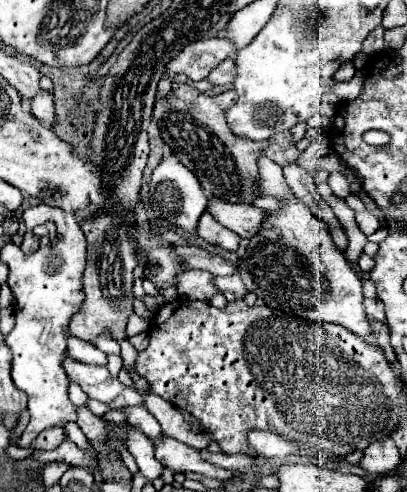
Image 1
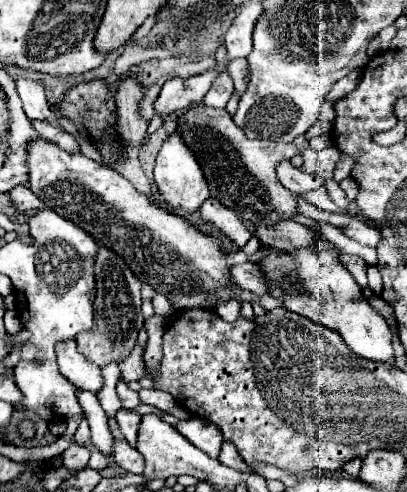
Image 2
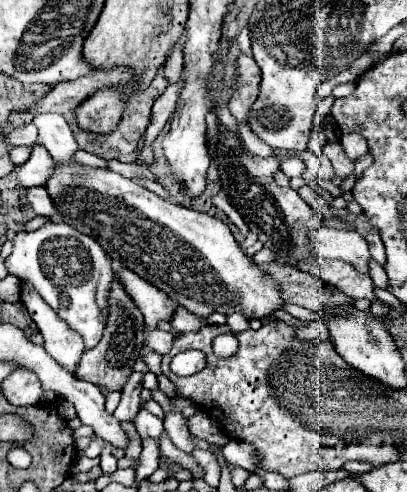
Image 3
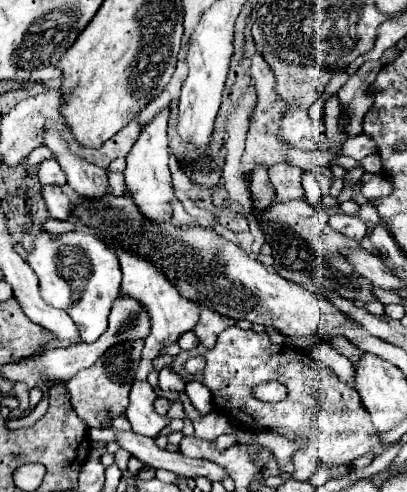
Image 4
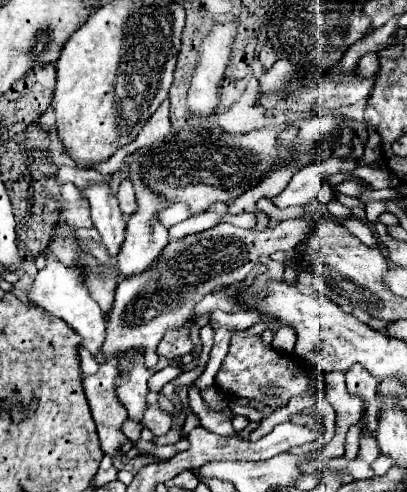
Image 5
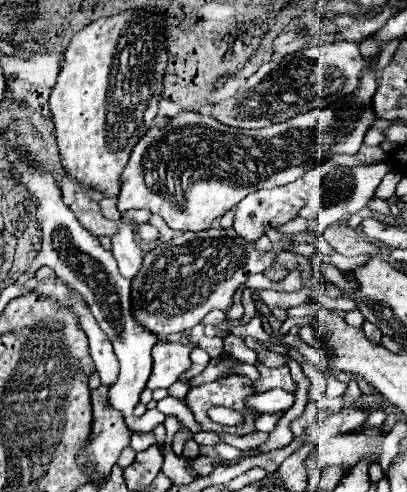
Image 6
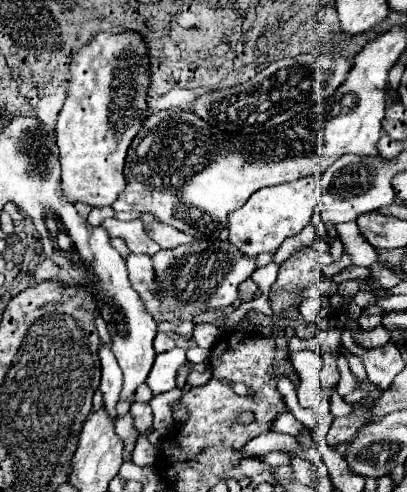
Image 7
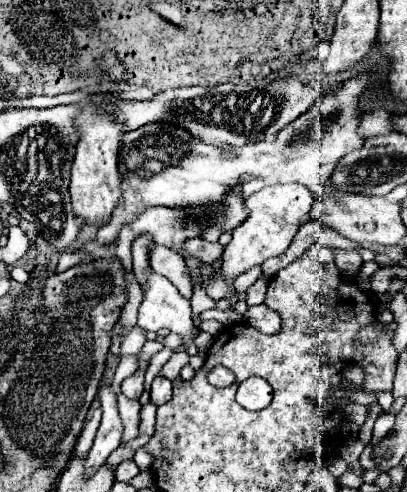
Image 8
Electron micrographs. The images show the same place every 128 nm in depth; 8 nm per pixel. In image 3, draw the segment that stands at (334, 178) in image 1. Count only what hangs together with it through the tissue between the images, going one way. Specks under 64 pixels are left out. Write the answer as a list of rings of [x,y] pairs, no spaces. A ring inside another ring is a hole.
[[[342,132],[340,142],[342,142],[342,146],[344,146],[346,156],[348,156],[352,162],[354,162],[356,158],[368,154],[366,140],[364,140],[364,136],[360,136],[358,132]]]

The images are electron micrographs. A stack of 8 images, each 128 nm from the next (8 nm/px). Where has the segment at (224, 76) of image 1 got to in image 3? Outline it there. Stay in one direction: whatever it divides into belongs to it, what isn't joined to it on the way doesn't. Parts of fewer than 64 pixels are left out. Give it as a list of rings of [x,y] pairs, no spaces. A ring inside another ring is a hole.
[[[240,56],[238,58],[238,70],[240,70],[240,88],[236,98],[228,102],[228,108],[236,122],[242,124],[242,114],[248,114],[252,104],[256,102],[258,88],[260,88],[260,66],[252,56]]]

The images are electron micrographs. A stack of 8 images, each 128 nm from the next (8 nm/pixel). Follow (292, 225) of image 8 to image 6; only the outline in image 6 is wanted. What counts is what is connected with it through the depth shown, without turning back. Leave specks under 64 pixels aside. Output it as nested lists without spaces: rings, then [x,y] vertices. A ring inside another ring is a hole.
[[[362,146],[356,154],[342,154],[342,156],[334,156],[330,158],[328,162],[320,164],[318,168],[312,168],[308,170],[302,178],[298,178],[296,182],[292,184],[286,184],[286,186],[278,186],[278,188],[272,188],[272,190],[258,190],[258,192],[252,192],[248,194],[236,208],[234,208],[234,230],[238,236],[242,236],[244,240],[248,242],[256,242],[260,236],[266,234],[266,230],[270,228],[278,228],[290,220],[294,220],[298,216],[298,212],[308,204],[308,200],[312,198],[314,192],[320,190],[320,180],[326,172],[334,170],[336,166],[340,164],[348,164],[348,166],[356,166],[356,164],[372,164],[372,162],[384,162],[386,160],[386,152],[376,146],[376,148],[370,148],[370,146]]]

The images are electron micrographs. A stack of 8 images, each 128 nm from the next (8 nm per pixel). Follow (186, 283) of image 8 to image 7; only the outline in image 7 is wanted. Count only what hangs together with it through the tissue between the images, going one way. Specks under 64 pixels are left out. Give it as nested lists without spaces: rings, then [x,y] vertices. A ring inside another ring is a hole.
[[[110,218],[108,222],[102,222],[102,226],[108,230],[108,234],[112,238],[120,236],[126,240],[130,252],[134,254],[146,254],[146,256],[154,256],[154,252],[160,252],[160,246],[144,232],[142,222],[140,220],[132,220],[132,222],[120,222]]]

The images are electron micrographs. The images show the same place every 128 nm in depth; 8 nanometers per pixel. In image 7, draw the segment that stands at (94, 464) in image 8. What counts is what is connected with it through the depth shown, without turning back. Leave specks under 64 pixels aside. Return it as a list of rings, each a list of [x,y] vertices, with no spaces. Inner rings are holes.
[[[102,344],[100,348],[100,360],[102,360],[102,382],[100,382],[100,392],[104,396],[104,408],[112,420],[118,418],[116,414],[116,404],[120,398],[120,388],[122,388],[122,370],[116,364],[112,350]]]

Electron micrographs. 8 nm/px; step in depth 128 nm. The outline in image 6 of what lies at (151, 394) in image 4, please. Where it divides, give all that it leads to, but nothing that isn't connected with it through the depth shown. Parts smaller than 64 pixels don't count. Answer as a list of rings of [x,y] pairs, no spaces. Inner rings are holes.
[[[14,148],[8,150],[8,162],[12,166],[14,178],[26,186],[28,194],[36,202],[36,216],[42,228],[42,248],[32,262],[32,270],[38,270],[40,266],[50,266],[62,280],[66,280],[70,286],[74,286],[88,302],[98,326],[108,336],[108,340],[114,346],[114,352],[120,362],[120,376],[118,382],[108,392],[108,402],[112,408],[120,410],[124,416],[132,416],[134,406],[138,404],[140,392],[144,390],[150,372],[152,372],[152,346],[158,342],[148,328],[142,324],[136,324],[136,318],[132,316],[132,304],[130,304],[130,280],[120,276],[116,268],[116,258],[112,252],[104,250],[100,240],[92,236],[82,224],[78,224],[74,212],[64,204],[62,190],[52,174],[42,172],[36,168],[36,164],[30,164],[28,158],[14,152]]]

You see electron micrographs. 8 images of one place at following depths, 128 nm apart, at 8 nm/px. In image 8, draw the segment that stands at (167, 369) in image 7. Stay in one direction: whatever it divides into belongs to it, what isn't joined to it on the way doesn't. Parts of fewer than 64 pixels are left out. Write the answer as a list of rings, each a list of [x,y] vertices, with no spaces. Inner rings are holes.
[[[156,376],[156,380],[152,382],[150,402],[154,406],[160,406],[160,404],[166,404],[170,398],[172,398],[172,382],[162,378],[162,376]]]

